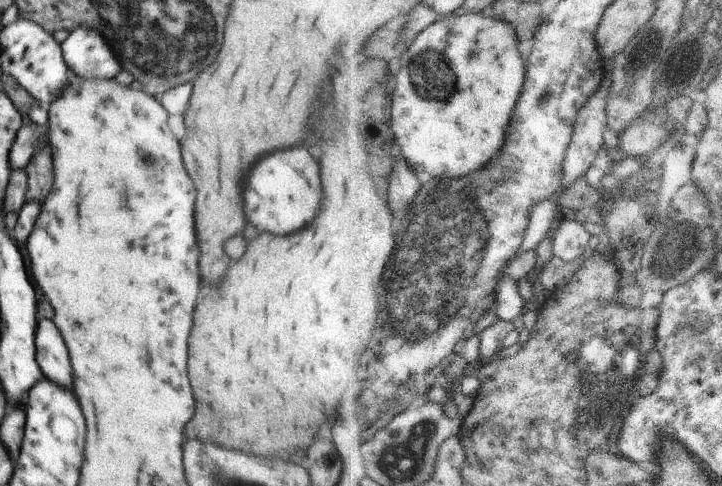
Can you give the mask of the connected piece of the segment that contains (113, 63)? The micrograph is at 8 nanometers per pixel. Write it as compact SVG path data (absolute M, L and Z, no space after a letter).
M77 27L61 47L69 70L80 78L114 79L121 71L121 62L94 27Z

